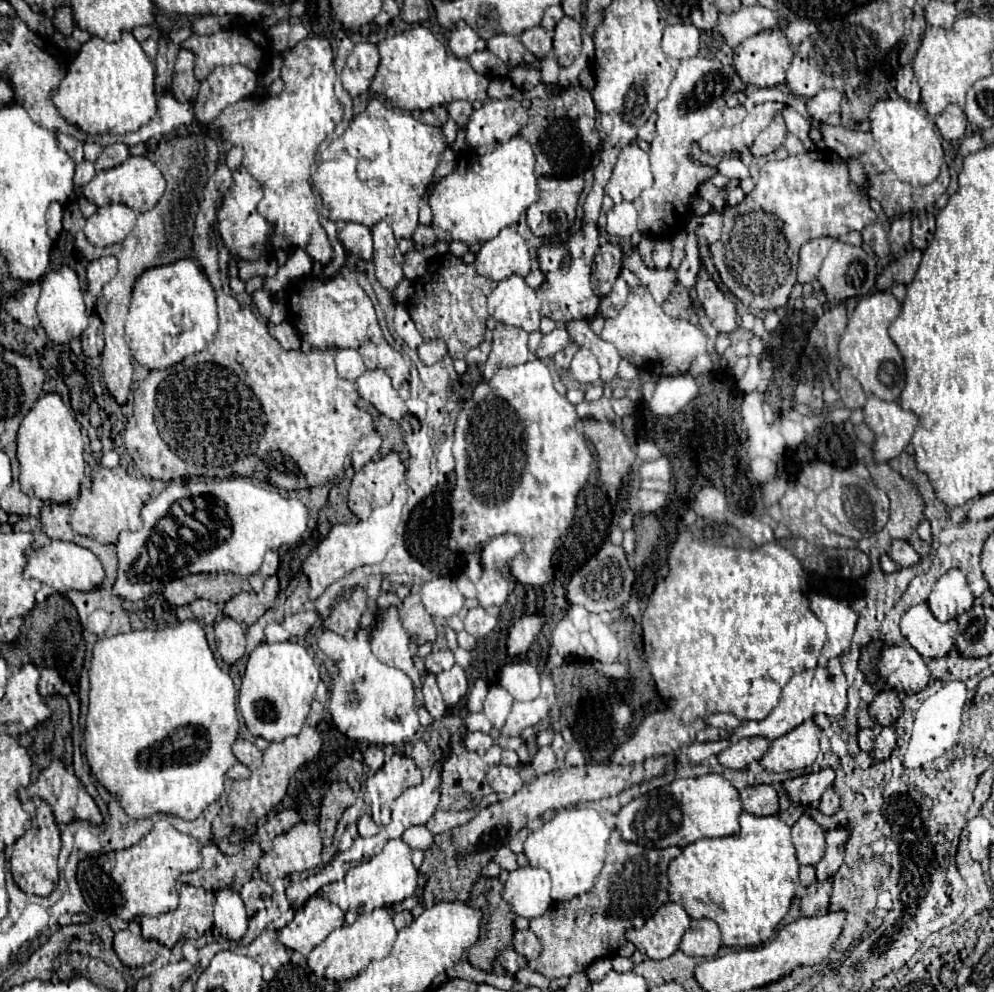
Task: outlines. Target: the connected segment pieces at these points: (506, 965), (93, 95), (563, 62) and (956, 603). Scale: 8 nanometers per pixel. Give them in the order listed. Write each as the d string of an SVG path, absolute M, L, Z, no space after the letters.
M508 946L508 948L504 948L504 950L500 952L498 962L502 964L502 968L504 968L510 976L514 976L520 968L524 968L524 966L528 964L528 960L526 960L524 956L520 956L520 954L516 954L516 952L512 950L512 946Z
M124 32L120 44L92 36L70 62L60 90L52 98L68 122L88 134L126 134L148 124L158 112L156 66L144 54L132 32Z
M564 16L554 30L554 56L560 66L570 66L582 52L582 28L574 18Z
M956 568L936 580L928 598L930 612L940 622L954 620L958 614L968 612L972 604L974 604L974 596L968 588L966 576Z

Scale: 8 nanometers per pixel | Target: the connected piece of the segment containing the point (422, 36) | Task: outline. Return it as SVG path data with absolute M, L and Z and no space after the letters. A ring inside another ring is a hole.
M416 26L402 34L386 38L384 42L378 44L378 50L382 60L370 90L384 96L394 108L414 112L414 110L428 110L434 106L448 106L454 100L468 100L468 102L488 100L490 78L474 72L468 60L454 56L424 26Z

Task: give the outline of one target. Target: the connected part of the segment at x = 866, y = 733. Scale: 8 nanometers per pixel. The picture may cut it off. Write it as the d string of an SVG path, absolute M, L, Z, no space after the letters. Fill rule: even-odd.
M866 728L858 732L858 744L864 752L872 752L872 744L874 744L874 730Z

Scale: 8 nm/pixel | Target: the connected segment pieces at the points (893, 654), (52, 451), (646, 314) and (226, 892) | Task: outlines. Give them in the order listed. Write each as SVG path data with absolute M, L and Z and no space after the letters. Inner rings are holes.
M908 644L884 648L878 670L892 690L904 694L920 692L930 680L930 670L922 656Z
M58 394L40 396L30 412L24 416L18 430L18 460L22 492L50 502L74 502L84 478L84 442L80 426L70 408Z
M646 286L630 288L626 306L618 312L616 318L606 318L600 338L614 344L622 358L648 372L650 376L686 374L696 356L706 354L704 330L696 322L690 322L686 318L670 318L664 314Z
M222 888L216 894L214 924L228 940L240 940L248 928L248 916L240 894L232 888Z

